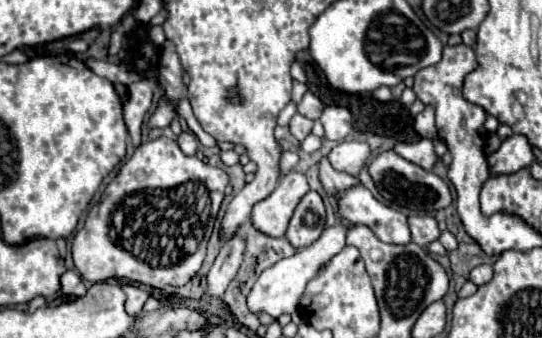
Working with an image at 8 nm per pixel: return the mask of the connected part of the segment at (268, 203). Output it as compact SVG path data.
M289 171L279 179L275 191L269 197L255 203L251 211L253 227L263 235L283 237L297 203L307 191L309 185L305 175L299 171Z

